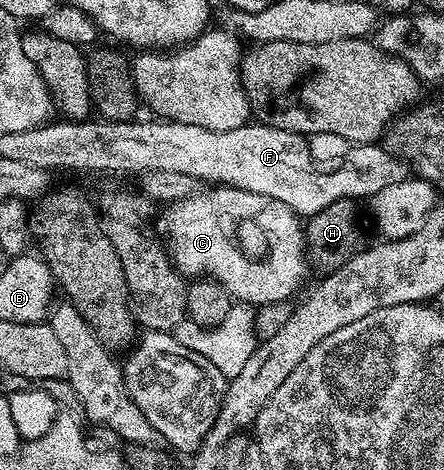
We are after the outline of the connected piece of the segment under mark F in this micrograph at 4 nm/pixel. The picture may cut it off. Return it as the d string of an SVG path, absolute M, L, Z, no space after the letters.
M155 120L155 128L151 128L151 156L159 160L159 172L187 174L207 184L265 194L285 202L301 218L317 214L317 210L325 210L325 206L341 198L376 196L385 186L409 176L408 165L378 143L348 147L336 168L322 172L307 144L308 137L300 132L277 130L262 122L248 122L235 130L211 131L188 123Z

